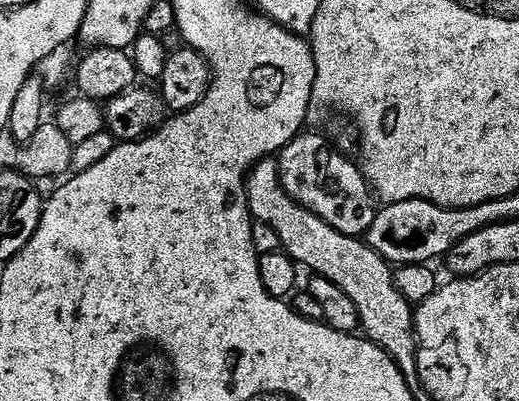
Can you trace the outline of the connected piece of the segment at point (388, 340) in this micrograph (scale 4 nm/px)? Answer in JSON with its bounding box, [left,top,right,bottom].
[246,157,418,375]

